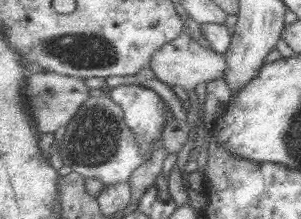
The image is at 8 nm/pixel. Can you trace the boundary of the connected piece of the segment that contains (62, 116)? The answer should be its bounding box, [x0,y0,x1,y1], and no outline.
[26,71,92,134]

